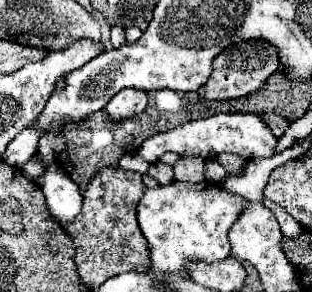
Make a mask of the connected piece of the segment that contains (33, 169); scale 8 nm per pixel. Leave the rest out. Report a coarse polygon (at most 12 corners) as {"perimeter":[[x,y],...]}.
{"perimeter":[[34,156],[22,170],[30,180],[38,180],[46,168]]}

